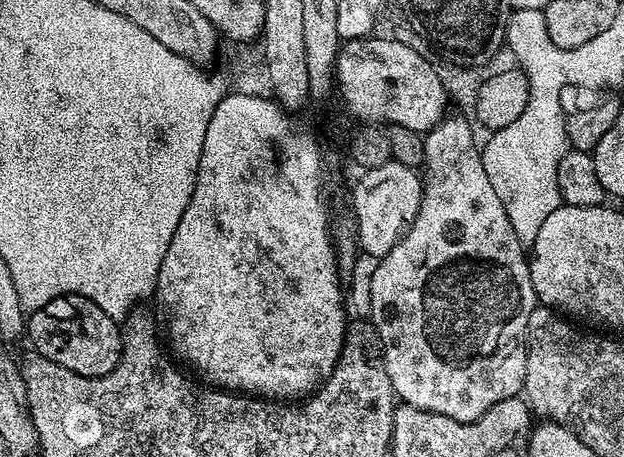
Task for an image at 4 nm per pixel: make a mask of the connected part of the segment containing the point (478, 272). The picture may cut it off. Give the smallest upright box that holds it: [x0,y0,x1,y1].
[370,114,538,423]

